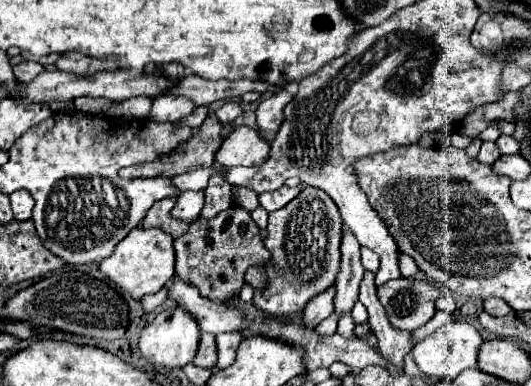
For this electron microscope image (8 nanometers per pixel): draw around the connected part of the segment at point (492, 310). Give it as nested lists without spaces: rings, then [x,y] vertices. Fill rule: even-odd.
[[[486,299],[484,301],[484,311],[490,313],[492,317],[504,317],[508,315],[512,309],[504,299]]]

